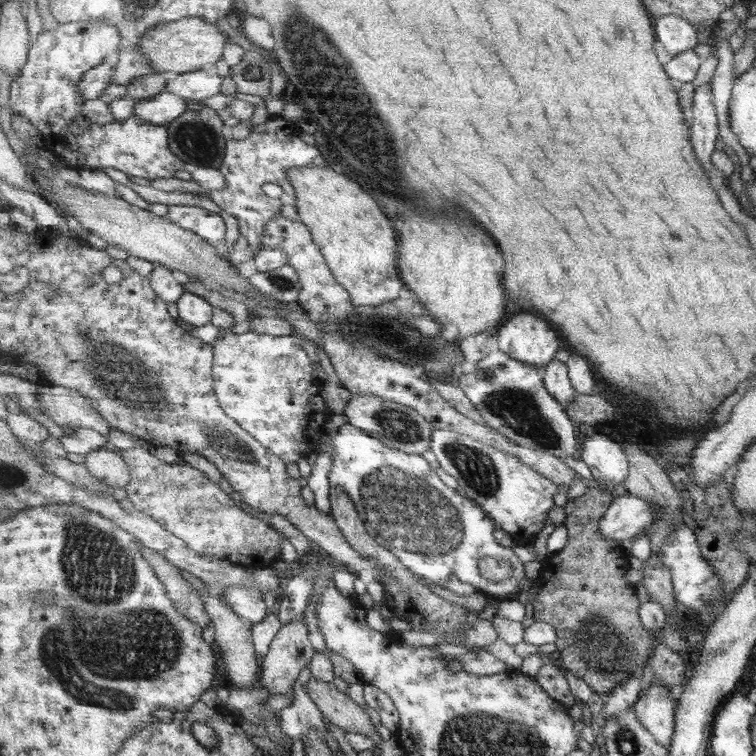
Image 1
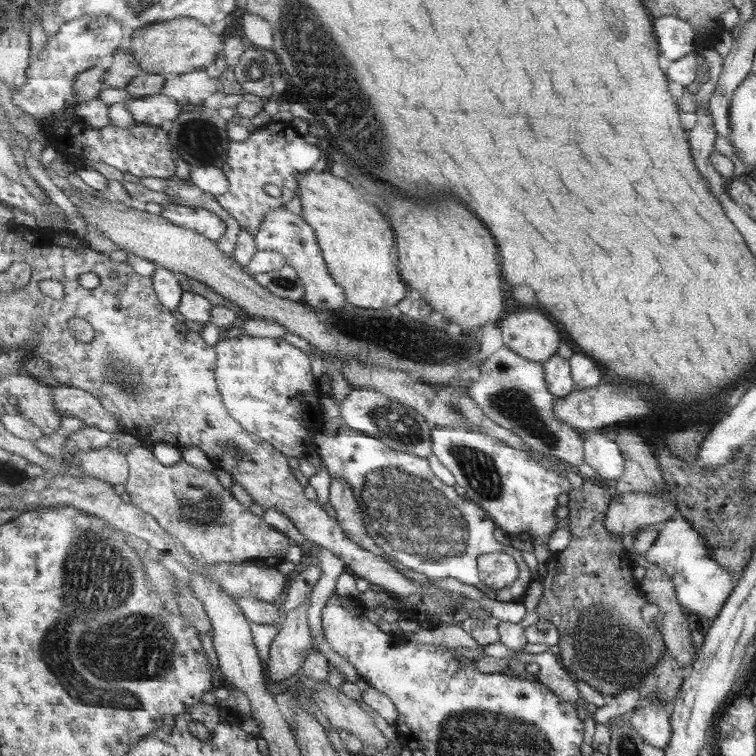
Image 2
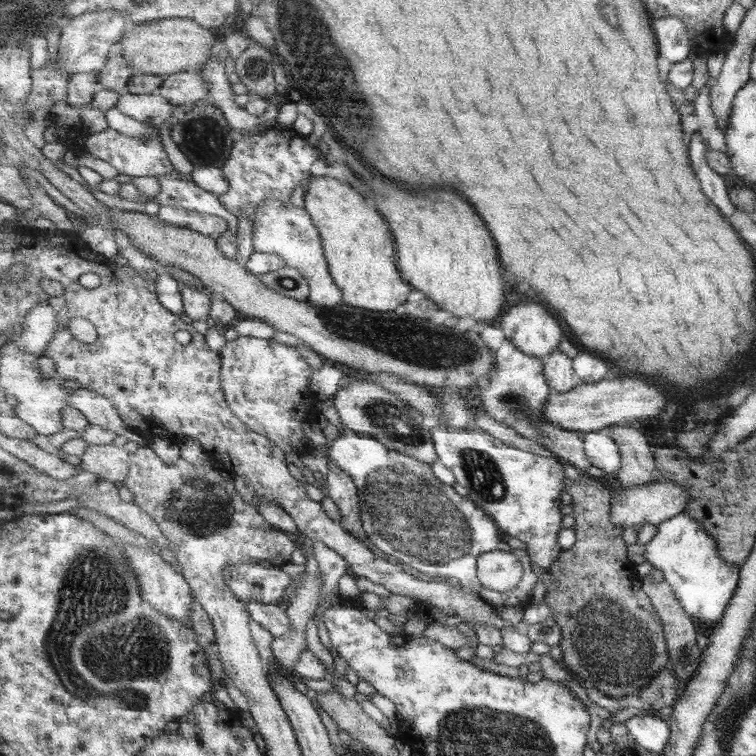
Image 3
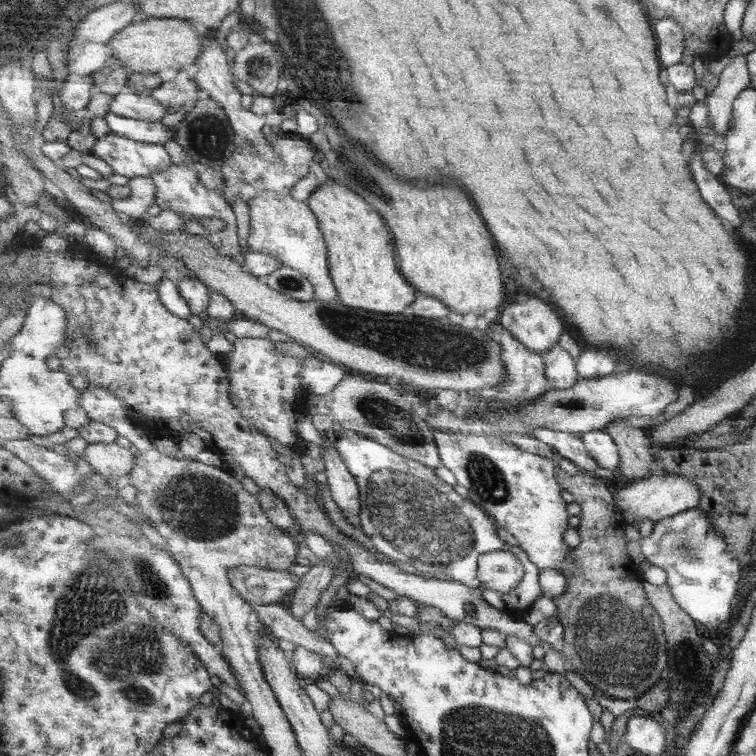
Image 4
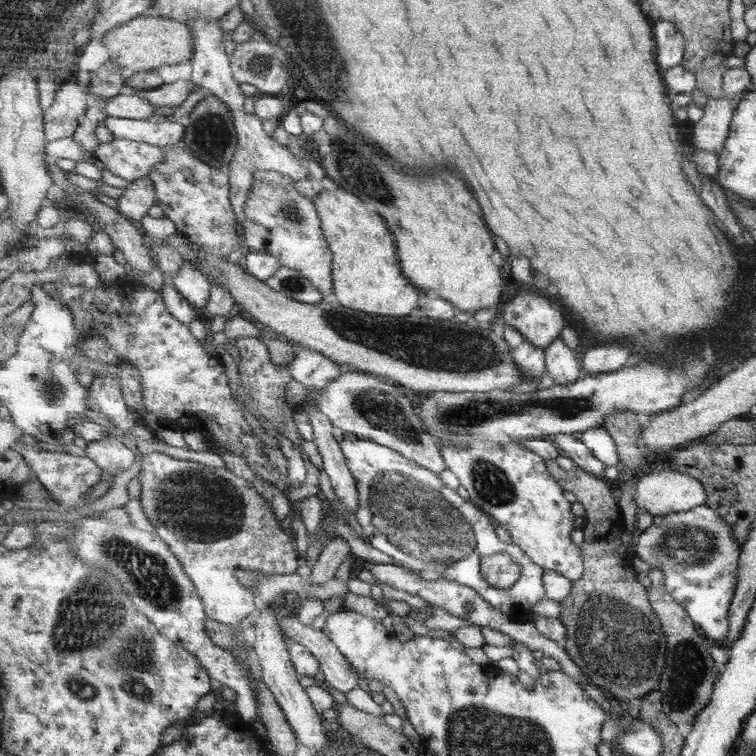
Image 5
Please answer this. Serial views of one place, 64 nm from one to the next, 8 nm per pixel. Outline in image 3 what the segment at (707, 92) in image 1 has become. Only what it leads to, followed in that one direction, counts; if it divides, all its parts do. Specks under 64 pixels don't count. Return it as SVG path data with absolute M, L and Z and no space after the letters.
M698 131L693 134L693 140L691 140L691 160L693 160L693 168L695 168L695 174L701 182L701 188L703 192L707 194L707 198L721 210L723 216L729 218L729 214L735 214L736 204L731 200L729 190L731 186L730 179L719 174L709 166L707 162L707 152L710 148L705 144L703 136Z

